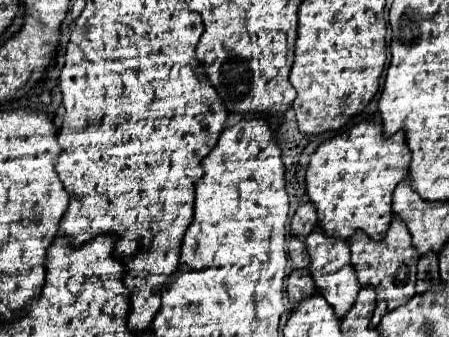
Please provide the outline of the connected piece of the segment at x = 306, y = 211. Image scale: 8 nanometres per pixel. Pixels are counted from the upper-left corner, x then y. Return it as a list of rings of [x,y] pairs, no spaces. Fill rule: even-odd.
[[[308,201],[304,205],[300,205],[292,217],[292,223],[290,223],[290,229],[294,235],[298,235],[300,239],[304,239],[312,229],[314,225],[318,223],[318,217],[316,217],[316,209],[314,205]]]

